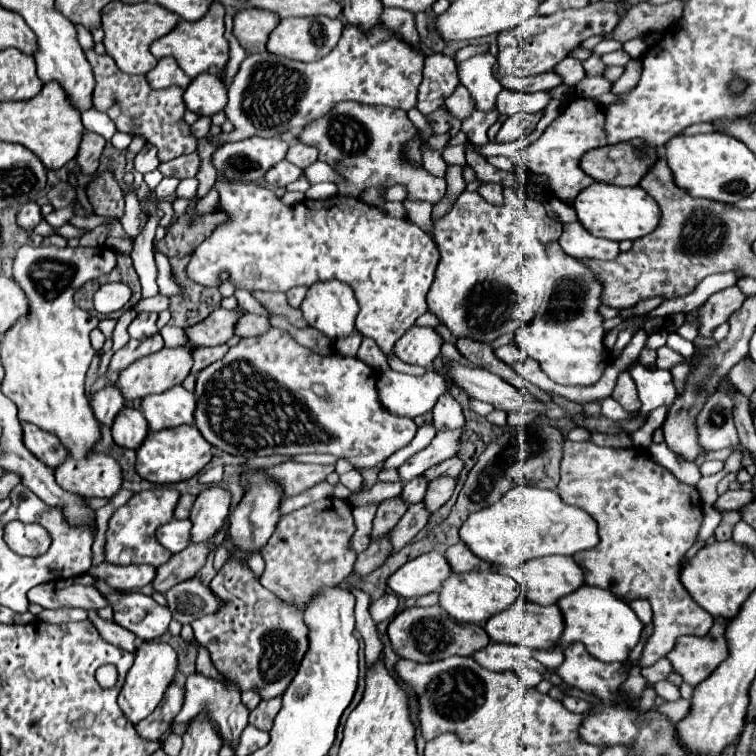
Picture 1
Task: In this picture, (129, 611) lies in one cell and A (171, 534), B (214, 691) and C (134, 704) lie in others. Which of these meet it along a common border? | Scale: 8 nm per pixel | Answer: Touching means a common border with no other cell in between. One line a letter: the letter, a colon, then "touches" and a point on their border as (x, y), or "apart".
A: apart
B: apart
C: touches (148, 640)

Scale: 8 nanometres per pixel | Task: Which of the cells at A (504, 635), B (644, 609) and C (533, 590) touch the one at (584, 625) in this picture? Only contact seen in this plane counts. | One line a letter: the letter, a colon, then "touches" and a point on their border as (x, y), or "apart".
A: touches (561, 633)
B: touches (635, 614)
C: touches (569, 593)

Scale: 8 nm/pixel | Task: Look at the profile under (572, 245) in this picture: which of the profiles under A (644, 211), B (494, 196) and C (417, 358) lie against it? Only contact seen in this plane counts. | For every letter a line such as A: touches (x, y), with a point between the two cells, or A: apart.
A: touches (596, 235)
B: apart
C: apart

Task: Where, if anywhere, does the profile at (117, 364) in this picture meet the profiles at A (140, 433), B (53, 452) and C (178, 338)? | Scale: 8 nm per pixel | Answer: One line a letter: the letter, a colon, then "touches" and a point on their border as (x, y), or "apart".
A: apart
B: apart
C: touches (162, 338)

